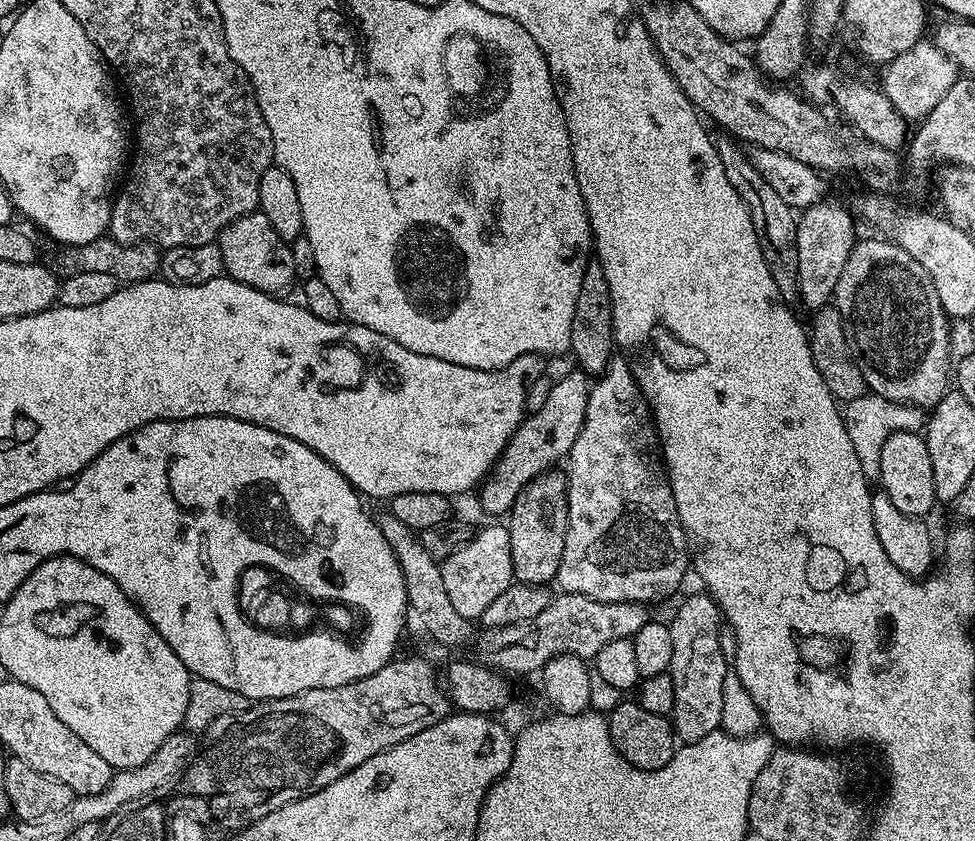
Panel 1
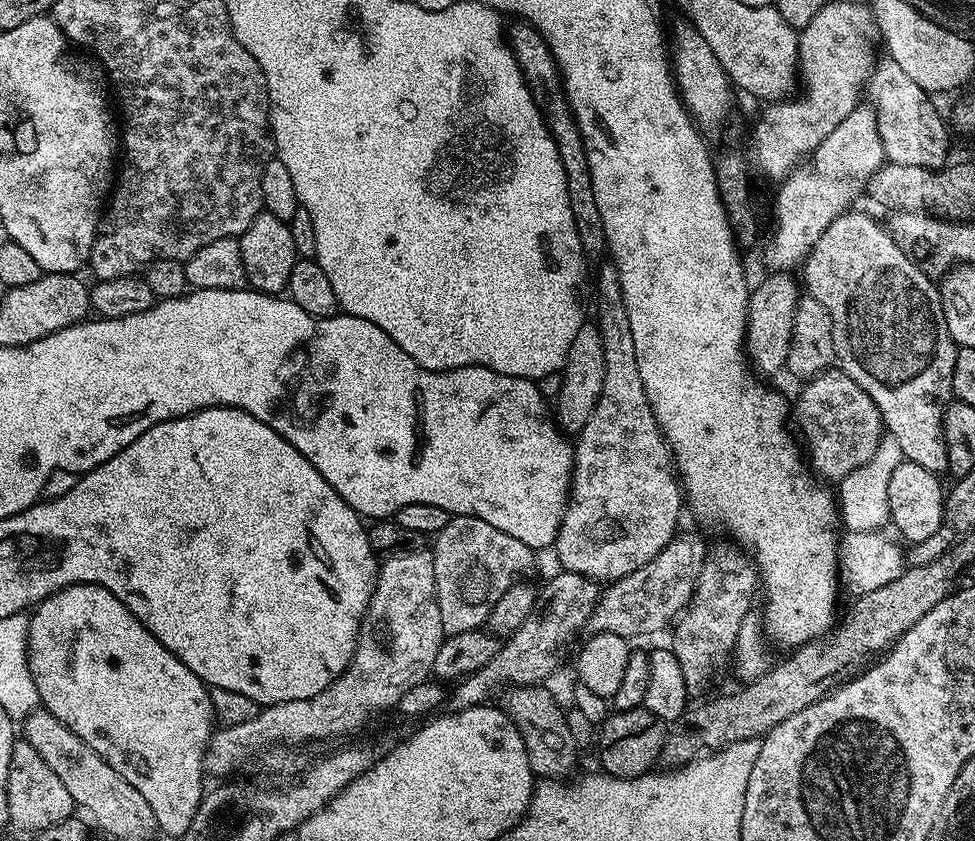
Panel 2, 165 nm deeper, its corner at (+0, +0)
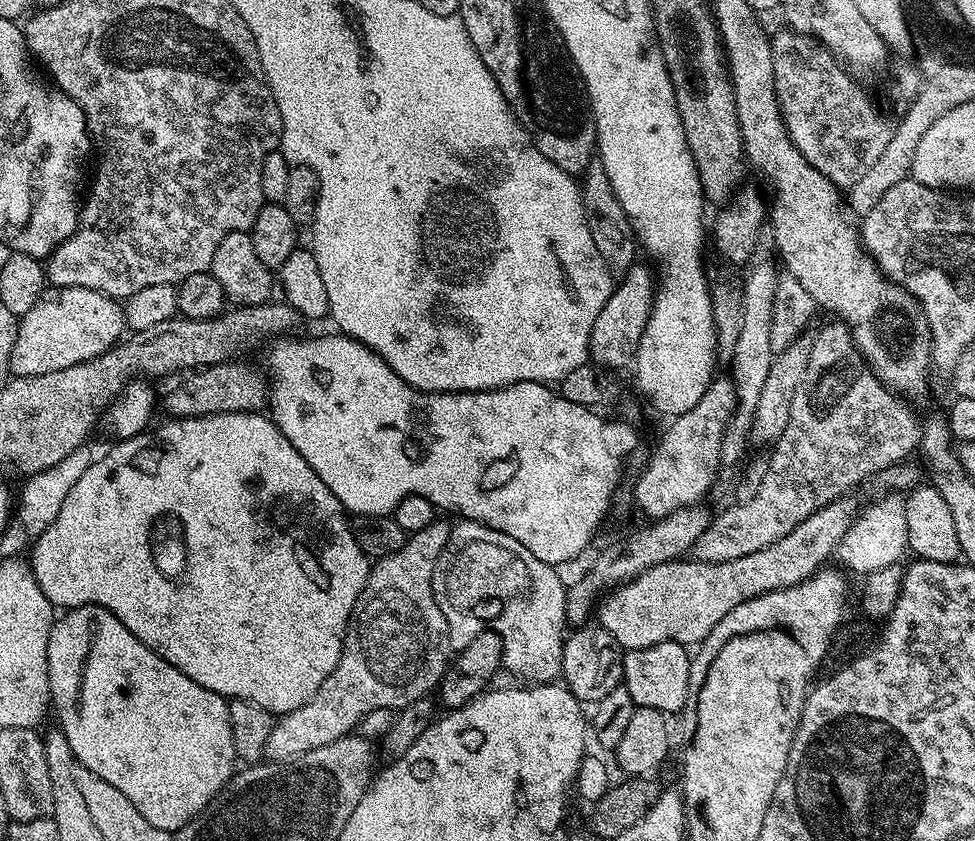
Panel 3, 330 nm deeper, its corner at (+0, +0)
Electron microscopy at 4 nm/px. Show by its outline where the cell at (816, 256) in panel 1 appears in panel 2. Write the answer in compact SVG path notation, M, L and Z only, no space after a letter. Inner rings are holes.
M772 272L748 293L748 325L744 331L746 356L751 367L765 377L774 375L788 363L796 304L802 295L801 285L794 277L792 272Z

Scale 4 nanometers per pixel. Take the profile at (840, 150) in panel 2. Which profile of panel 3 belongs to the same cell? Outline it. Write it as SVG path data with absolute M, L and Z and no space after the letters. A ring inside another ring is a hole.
M772 264L751 265L752 273L747 273L744 281L744 301L746 307L742 313L742 335L730 365L730 379L736 387L736 412L722 442L722 461L725 465L739 465L745 459L744 443L747 445L752 431L752 415L758 406L758 397L762 395L762 386L766 383L766 373L770 371L770 362L774 353L770 350L770 322L774 322L774 298L778 271ZM744 456L744 457L743 457ZM741 459L741 460L740 460ZM740 460L740 461L739 461Z

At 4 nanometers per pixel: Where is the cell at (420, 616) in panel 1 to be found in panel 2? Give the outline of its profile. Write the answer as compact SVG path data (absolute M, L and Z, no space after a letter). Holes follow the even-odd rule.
M545 685L517 686L507 691L502 710L519 730L533 775L540 778L562 778L576 762L578 742L570 732L567 713L560 708Z

